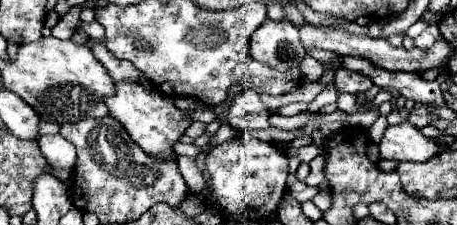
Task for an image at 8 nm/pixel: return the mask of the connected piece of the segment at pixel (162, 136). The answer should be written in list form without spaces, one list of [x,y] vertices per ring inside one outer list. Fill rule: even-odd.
[[[114,82],[114,96],[106,96],[106,106],[108,114],[128,130],[132,140],[142,146],[142,150],[156,158],[176,158],[172,146],[190,124],[184,120],[188,110],[178,110],[170,96],[162,92],[148,92],[136,82]]]

